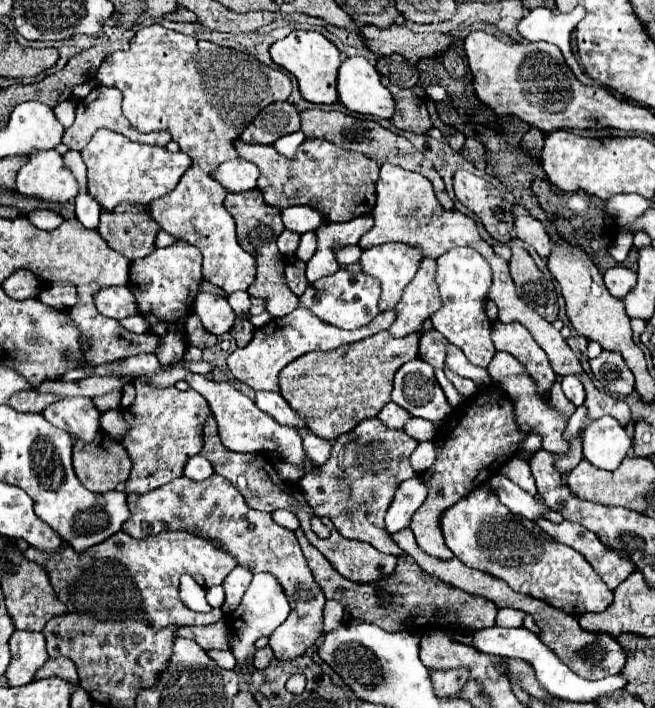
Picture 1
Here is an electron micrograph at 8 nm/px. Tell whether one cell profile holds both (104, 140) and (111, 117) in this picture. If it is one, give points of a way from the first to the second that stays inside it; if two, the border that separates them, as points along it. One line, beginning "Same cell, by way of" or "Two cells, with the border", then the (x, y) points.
Two cells, with the border (81, 152), (89, 144), (93, 135), (99, 129), (104, 128), (121, 133), (121, 135), (125, 135), (131, 141), (161, 147), (165, 146)

